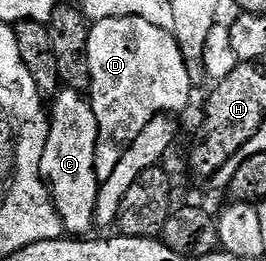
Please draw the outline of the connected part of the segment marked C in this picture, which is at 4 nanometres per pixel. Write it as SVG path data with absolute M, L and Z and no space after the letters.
M66 87L53 97L49 116L48 137L43 157L40 158L40 175L49 189L66 232L73 237L83 237L90 228L94 228L94 209L100 187L94 171L98 121L88 98L82 92Z

